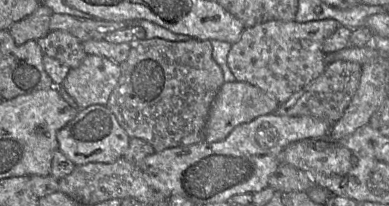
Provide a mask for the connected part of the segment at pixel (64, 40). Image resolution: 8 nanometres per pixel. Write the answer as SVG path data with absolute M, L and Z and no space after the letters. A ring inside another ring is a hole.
M52 30L37 42L44 55L61 61L71 69L78 67L87 55L83 43L63 30Z

